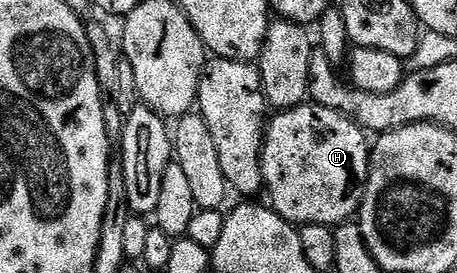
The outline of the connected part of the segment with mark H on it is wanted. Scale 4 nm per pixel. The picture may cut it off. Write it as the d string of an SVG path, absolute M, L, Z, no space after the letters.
M305 102L288 111L277 111L269 119L264 133L264 152L261 154L264 171L264 188L283 220L293 226L305 224L326 224L339 226L349 223L359 213L364 200L364 183L368 180L370 140L355 120L323 108L320 104Z

